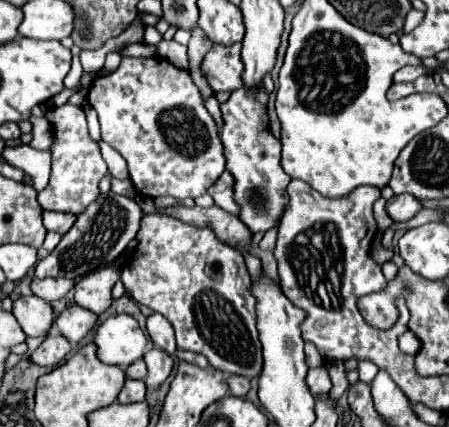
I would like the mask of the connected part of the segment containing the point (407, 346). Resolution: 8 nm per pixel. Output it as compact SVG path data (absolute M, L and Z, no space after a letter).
M407 330L399 336L398 346L403 353L416 355L420 349L420 341L411 330Z

